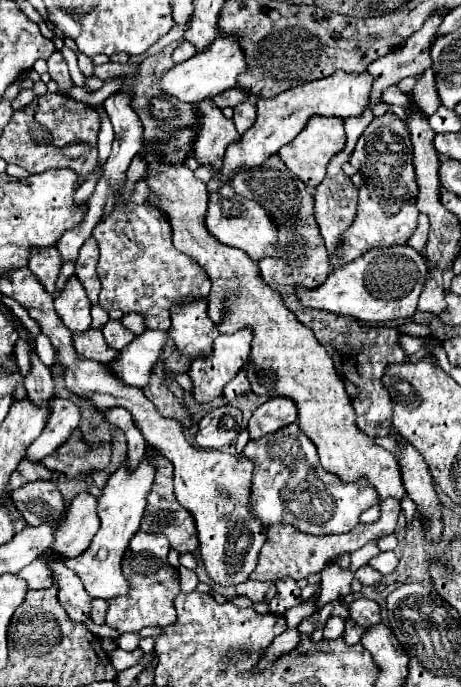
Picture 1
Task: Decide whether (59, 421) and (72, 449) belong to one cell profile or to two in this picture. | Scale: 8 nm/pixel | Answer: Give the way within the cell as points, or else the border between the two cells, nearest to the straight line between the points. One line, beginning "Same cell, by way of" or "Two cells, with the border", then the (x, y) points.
Two cells, with the border (41, 463), (47, 456), (55, 452), (57, 448), (65, 444), (71, 437), (71, 434), (77, 429)

